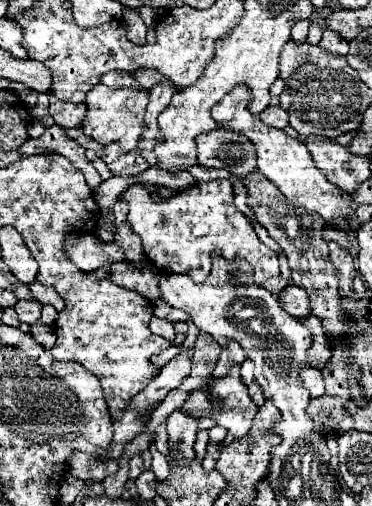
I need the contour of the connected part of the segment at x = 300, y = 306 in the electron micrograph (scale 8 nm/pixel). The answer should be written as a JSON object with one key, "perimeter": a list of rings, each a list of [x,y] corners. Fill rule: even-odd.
{"perimeter":[[[288,286],[280,294],[280,304],[294,318],[308,318],[310,316],[308,314],[308,296],[298,286]]]}

